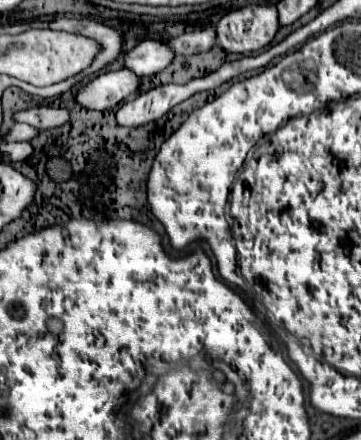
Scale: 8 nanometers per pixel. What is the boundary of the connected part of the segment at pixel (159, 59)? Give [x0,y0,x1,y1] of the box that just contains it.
[123,40,173,76]

